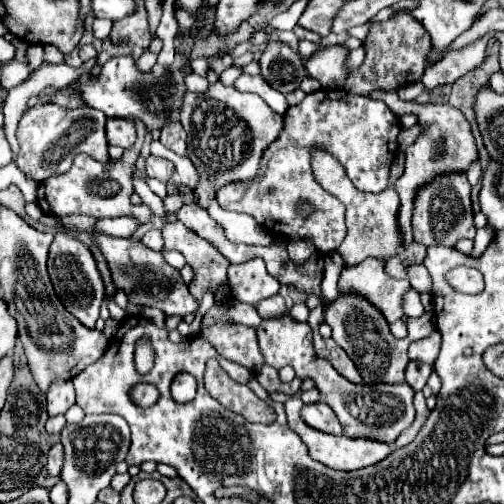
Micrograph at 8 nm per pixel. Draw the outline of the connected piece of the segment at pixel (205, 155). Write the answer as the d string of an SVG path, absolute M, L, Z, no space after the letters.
M216 81L204 95L186 93L184 107L180 111L180 123L188 133L188 157L200 175L198 185L194 189L196 203L204 207L210 213L210 217L224 227L226 237L230 241L270 245L270 231L242 213L224 211L216 201L216 191L228 183L248 181L258 175L262 153L284 129L284 117L274 113L262 101L262 97L254 93L240 93L232 85L226 87L220 81Z

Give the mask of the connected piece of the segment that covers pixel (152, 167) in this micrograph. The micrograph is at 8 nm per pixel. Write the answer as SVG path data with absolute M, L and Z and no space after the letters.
M150 155L146 159L146 173L148 173L148 177L154 177L154 179L158 179L162 183L168 183L172 171L174 171L174 165L170 161L162 159L162 157Z

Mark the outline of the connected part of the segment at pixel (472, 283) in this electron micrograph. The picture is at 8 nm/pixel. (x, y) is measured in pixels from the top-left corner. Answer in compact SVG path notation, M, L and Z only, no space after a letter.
M454 267L446 273L446 281L460 293L480 293L484 289L482 275L472 267Z

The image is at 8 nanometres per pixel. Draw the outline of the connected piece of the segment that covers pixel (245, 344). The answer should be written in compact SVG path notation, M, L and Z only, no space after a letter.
M214 323L208 327L200 327L198 335L212 343L214 349L228 361L240 363L250 371L258 371L264 365L256 329L252 327L238 323Z

